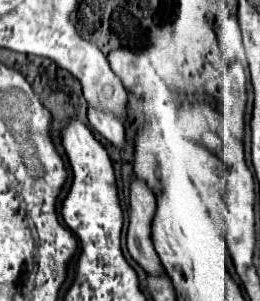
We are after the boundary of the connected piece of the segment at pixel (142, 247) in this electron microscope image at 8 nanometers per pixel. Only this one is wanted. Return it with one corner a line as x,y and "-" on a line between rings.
133,178
129,192
129,228
127,228
127,248
135,262
151,276
163,274
163,264
155,252
151,240
151,224
155,218
157,202
151,190
139,180

